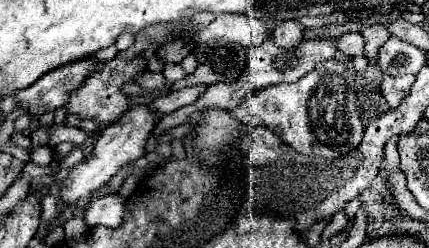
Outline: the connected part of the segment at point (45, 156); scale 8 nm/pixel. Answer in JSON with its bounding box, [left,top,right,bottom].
[32,145,52,165]

